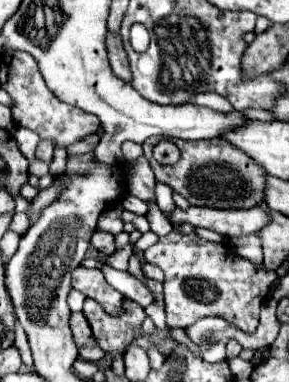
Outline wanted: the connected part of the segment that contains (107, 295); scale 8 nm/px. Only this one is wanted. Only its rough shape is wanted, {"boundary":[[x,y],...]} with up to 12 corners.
{"boundary":[[78,266],[72,288],[88,294],[110,316],[122,314],[124,296],[100,268]]}

